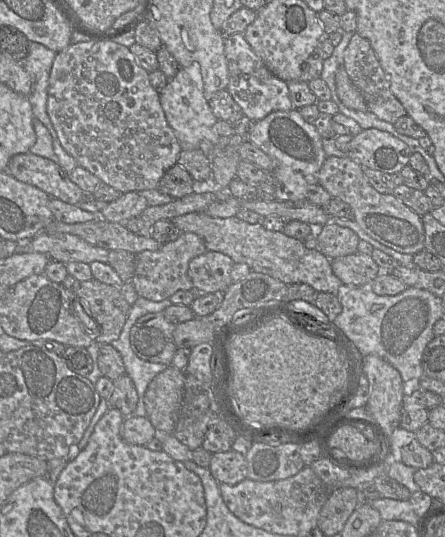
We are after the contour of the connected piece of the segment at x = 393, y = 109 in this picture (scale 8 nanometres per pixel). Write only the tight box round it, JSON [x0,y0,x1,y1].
[343,31,407,124]

